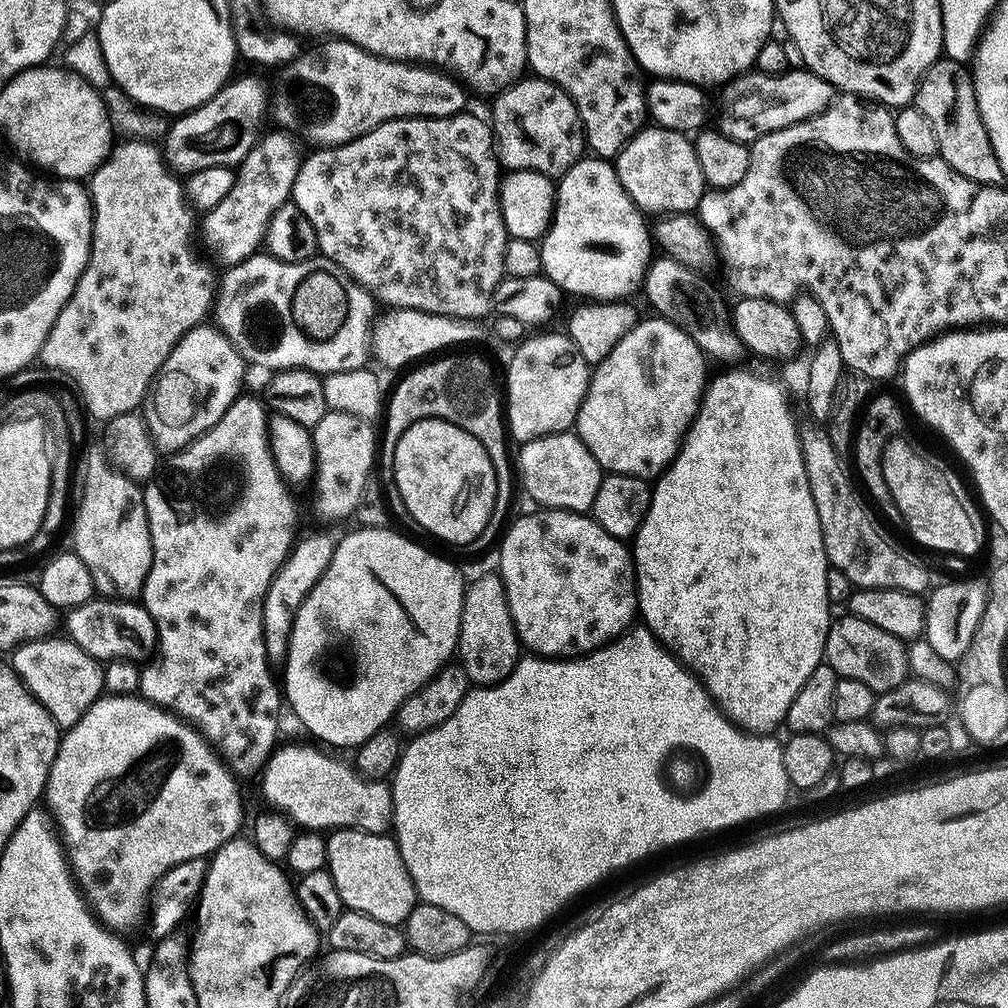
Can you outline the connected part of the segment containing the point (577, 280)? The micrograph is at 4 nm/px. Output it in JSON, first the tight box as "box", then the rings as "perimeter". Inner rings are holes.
{"box":[538,158,654,302],"perimeter":[[[591,158],[592,160],[577,159],[572,164],[567,173],[561,176],[558,183],[555,185],[555,212],[552,214],[552,221],[548,227],[546,234],[539,241],[538,247],[540,249],[540,267],[543,275],[552,280],[561,290],[561,293],[572,296],[584,296],[580,298],[591,298],[593,301],[599,302],[602,300],[619,300],[621,298],[628,298],[632,291],[639,289],[643,285],[645,273],[650,264],[654,260],[654,237],[650,231],[650,224],[647,224],[645,213],[637,208],[635,202],[626,194],[626,190],[622,186],[622,182],[618,178],[615,167],[607,159]]]}

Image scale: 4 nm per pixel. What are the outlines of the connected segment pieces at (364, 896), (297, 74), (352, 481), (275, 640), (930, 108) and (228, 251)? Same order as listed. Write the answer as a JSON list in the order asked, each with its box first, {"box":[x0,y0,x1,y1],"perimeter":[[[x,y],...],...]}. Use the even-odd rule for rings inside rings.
[{"box":[326,826,418,926],"perimeter":[[[353,826],[335,829],[326,843],[326,868],[336,881],[341,905],[347,911],[360,912],[385,926],[403,925],[416,909],[418,897],[414,882],[408,878],[407,866],[400,862],[400,847],[395,841],[389,835]]]},{"box":[270,38,465,148],"perimeter":[[[332,38],[321,44],[324,44],[321,48],[316,48],[313,52],[305,51],[279,69],[276,101],[272,100],[270,104],[270,112],[272,110],[280,123],[277,125],[283,126],[297,137],[305,136],[310,143],[316,144],[312,146],[335,148],[338,144],[358,139],[387,120],[402,120],[409,116],[455,116],[465,111],[465,89],[443,71],[417,66],[412,62],[397,62],[373,56],[371,52],[363,52],[349,40]]]},{"box":[311,411,376,520],"perimeter":[[[328,411],[318,422],[316,428],[311,429],[312,439],[316,446],[316,471],[314,473],[314,485],[320,495],[320,512],[328,520],[344,520],[355,513],[356,507],[364,493],[364,487],[369,476],[373,475],[372,463],[376,460],[376,432],[371,428],[372,424],[367,420],[360,420],[347,412]]]},{"box":[264,536,333,665],"perimeter":[[[308,536],[305,540],[297,539],[292,551],[288,554],[288,559],[284,561],[284,565],[270,582],[270,590],[264,596],[264,645],[269,665],[283,665],[287,658],[296,611],[300,609],[300,604],[304,601],[307,592],[316,585],[324,571],[328,569],[333,547],[333,537]]]},{"box":[914,66,1006,186],"perimeter":[[[933,66],[920,77],[914,93],[914,107],[922,114],[926,114],[926,118],[930,118],[937,137],[943,140],[938,148],[939,155],[944,158],[961,155],[960,160],[951,161],[952,169],[962,174],[962,178],[970,178],[970,182],[981,186],[1002,183],[1006,180],[1006,174],[1000,169],[1000,162],[996,159],[981,121],[973,118],[965,124],[959,124],[958,121],[952,120],[952,111],[956,108],[956,80],[946,69],[940,67]]]},{"box":[204,131,302,266],"perimeter":[[[287,131],[268,132],[257,139],[256,144],[246,154],[246,158],[235,169],[234,179],[230,186],[230,194],[218,202],[218,206],[207,209],[204,216],[204,244],[224,263],[224,266],[241,264],[247,256],[257,255],[256,248],[265,243],[268,234],[268,224],[272,220],[272,215],[281,208],[283,204],[289,203],[292,187],[296,181],[296,175],[300,169],[302,152],[296,149],[297,141],[293,139]]]}]

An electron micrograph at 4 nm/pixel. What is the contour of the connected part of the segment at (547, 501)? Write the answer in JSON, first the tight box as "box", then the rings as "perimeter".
{"box":[518,431,602,513],"perimeter":[[[575,431],[555,432],[549,436],[539,436],[533,440],[523,441],[518,456],[518,480],[524,483],[524,488],[528,491],[528,496],[532,500],[537,500],[537,505],[545,509],[565,508],[567,512],[587,513],[594,502],[594,494],[598,494],[598,486],[602,479],[602,469],[600,463],[590,454],[590,450],[582,441]]]}

